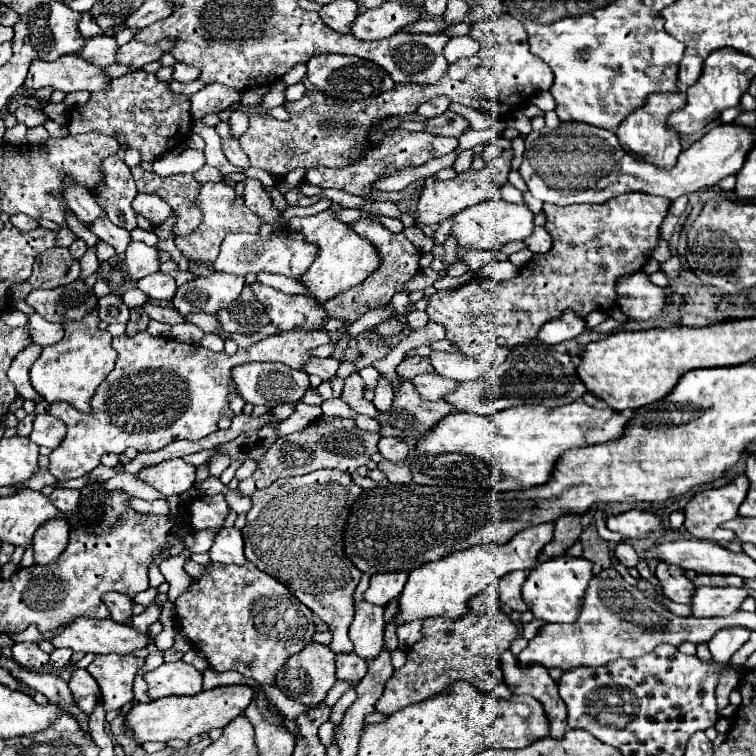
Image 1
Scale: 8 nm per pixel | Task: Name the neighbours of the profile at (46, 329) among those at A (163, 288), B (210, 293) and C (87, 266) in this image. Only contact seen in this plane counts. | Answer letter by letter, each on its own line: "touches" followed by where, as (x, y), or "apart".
A: apart
B: apart
C: apart

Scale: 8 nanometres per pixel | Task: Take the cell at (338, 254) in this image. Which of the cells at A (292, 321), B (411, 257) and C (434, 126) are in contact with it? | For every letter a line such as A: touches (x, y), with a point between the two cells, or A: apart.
A: touches (315, 299)
B: touches (369, 274)
C: apart

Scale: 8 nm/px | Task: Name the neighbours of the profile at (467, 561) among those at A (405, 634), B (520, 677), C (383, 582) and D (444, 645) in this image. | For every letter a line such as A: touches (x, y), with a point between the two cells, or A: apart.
A: touches (410, 621)
B: apart
C: touches (403, 587)
D: touches (457, 618)

